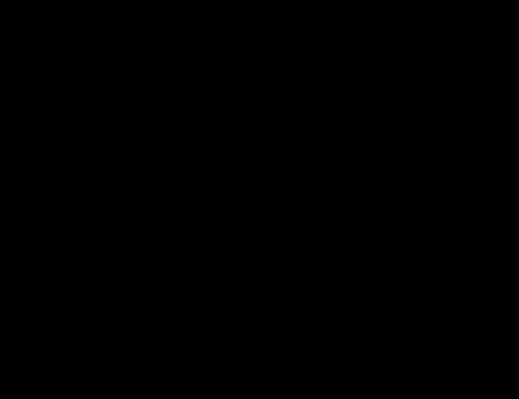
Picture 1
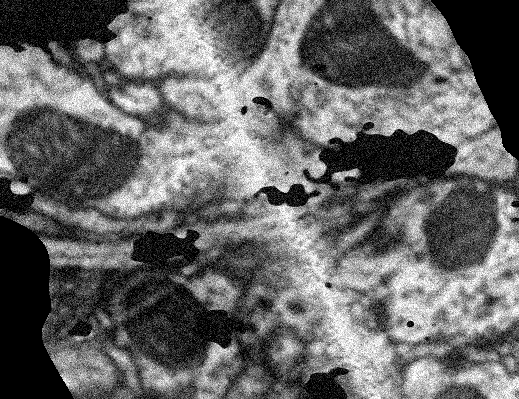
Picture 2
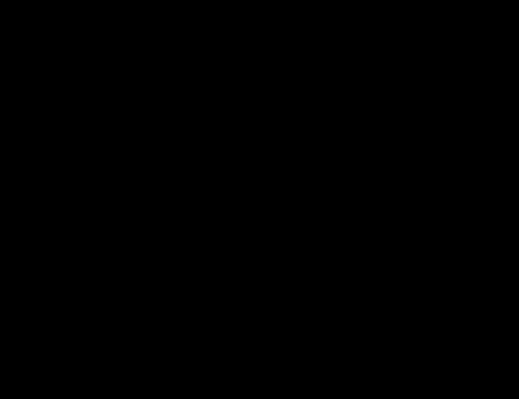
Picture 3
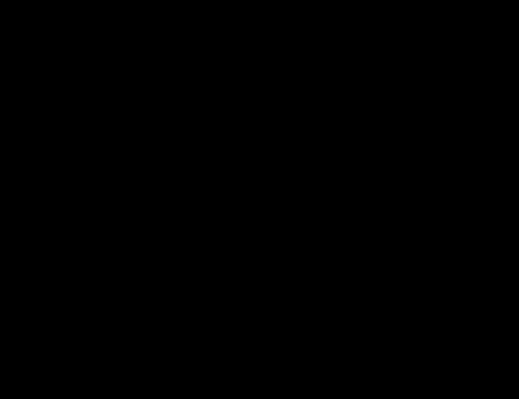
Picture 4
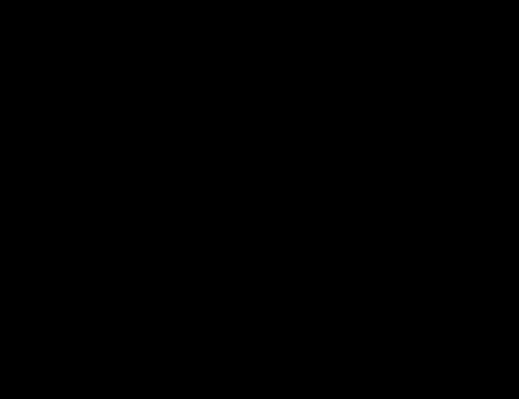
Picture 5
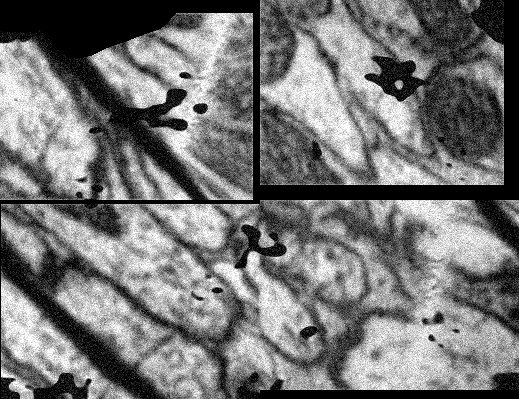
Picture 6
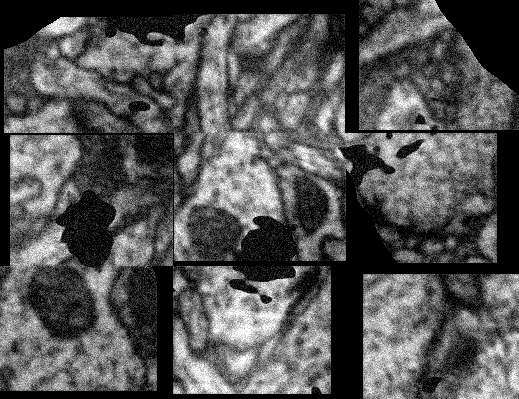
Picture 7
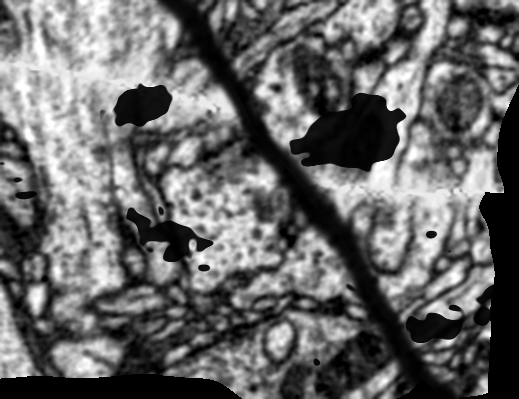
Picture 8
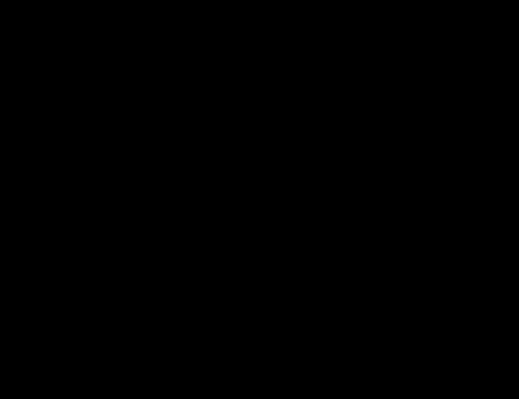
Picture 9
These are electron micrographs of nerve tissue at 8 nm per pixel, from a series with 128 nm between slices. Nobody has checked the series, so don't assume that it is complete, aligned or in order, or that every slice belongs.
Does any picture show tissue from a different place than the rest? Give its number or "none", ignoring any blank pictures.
6

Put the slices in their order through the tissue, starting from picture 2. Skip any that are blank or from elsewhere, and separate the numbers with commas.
2, 7, 8

